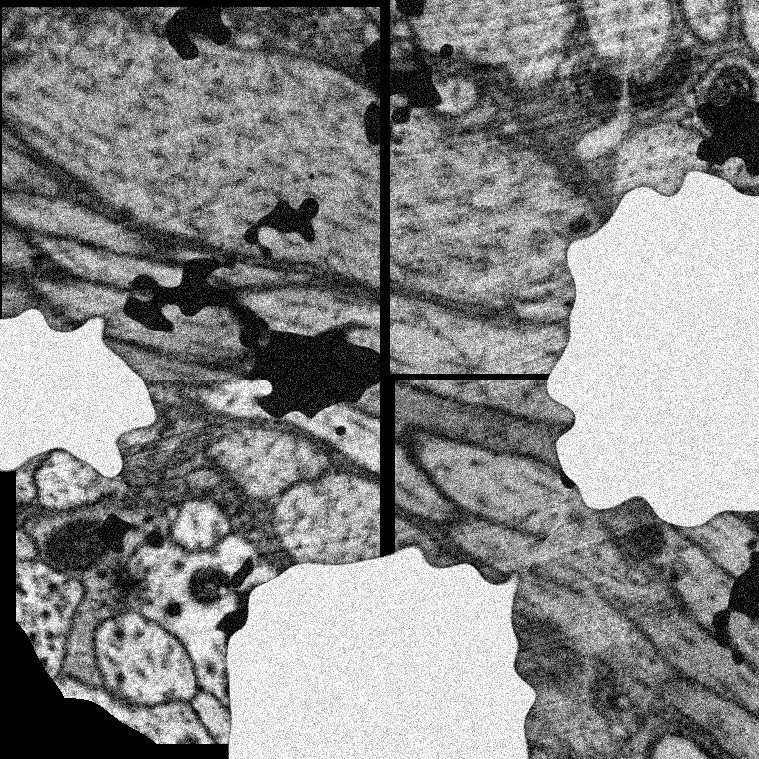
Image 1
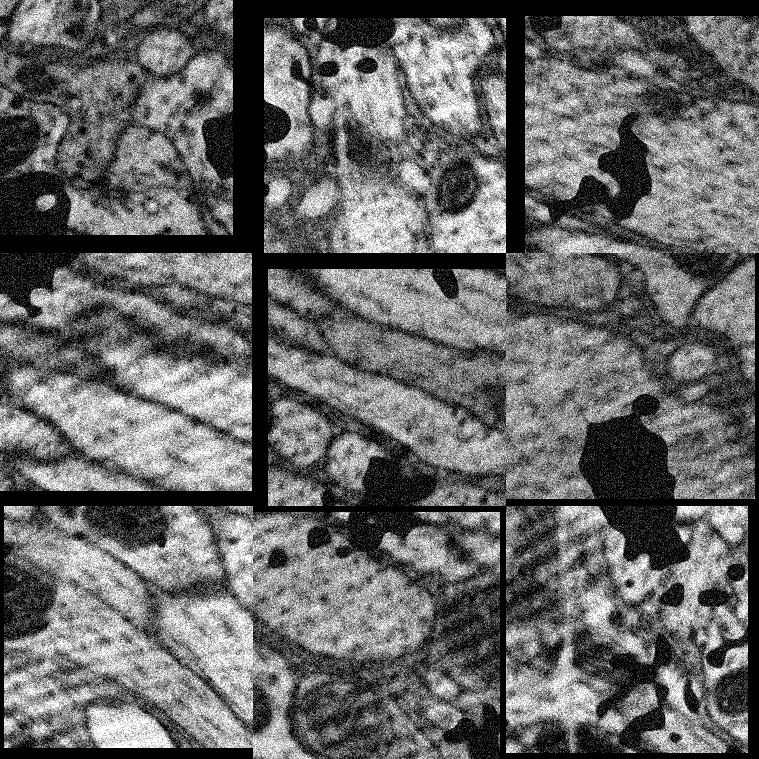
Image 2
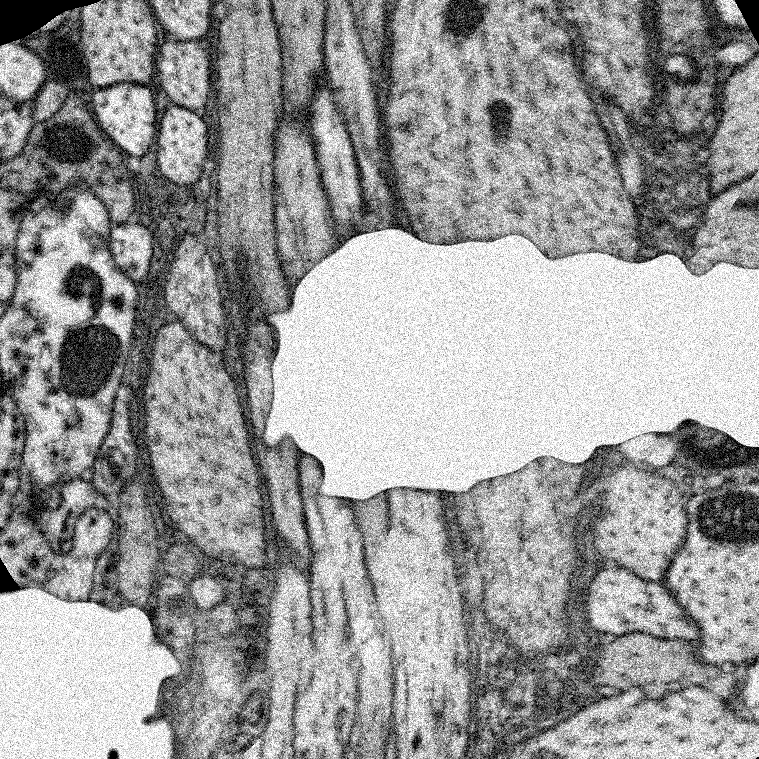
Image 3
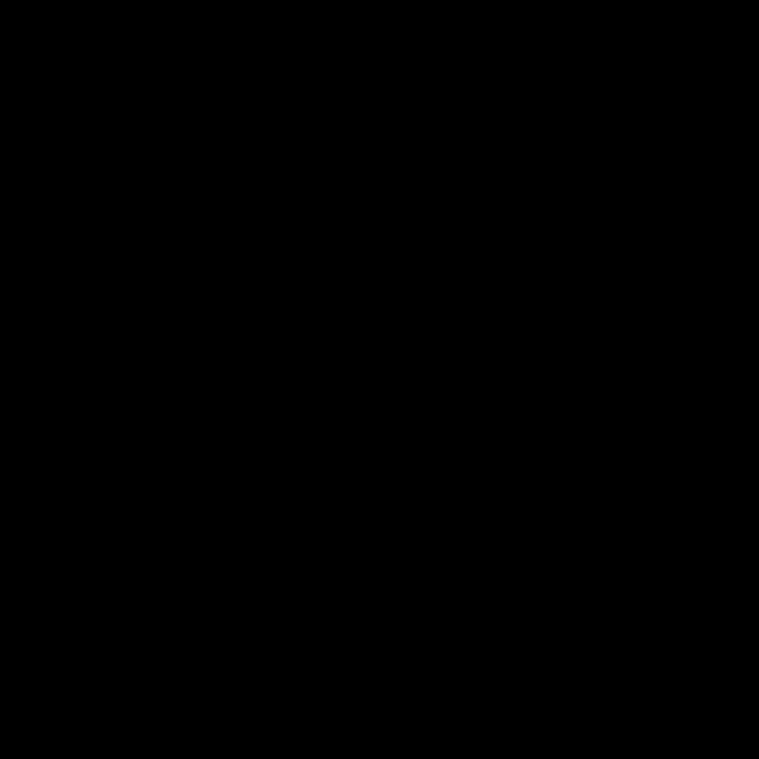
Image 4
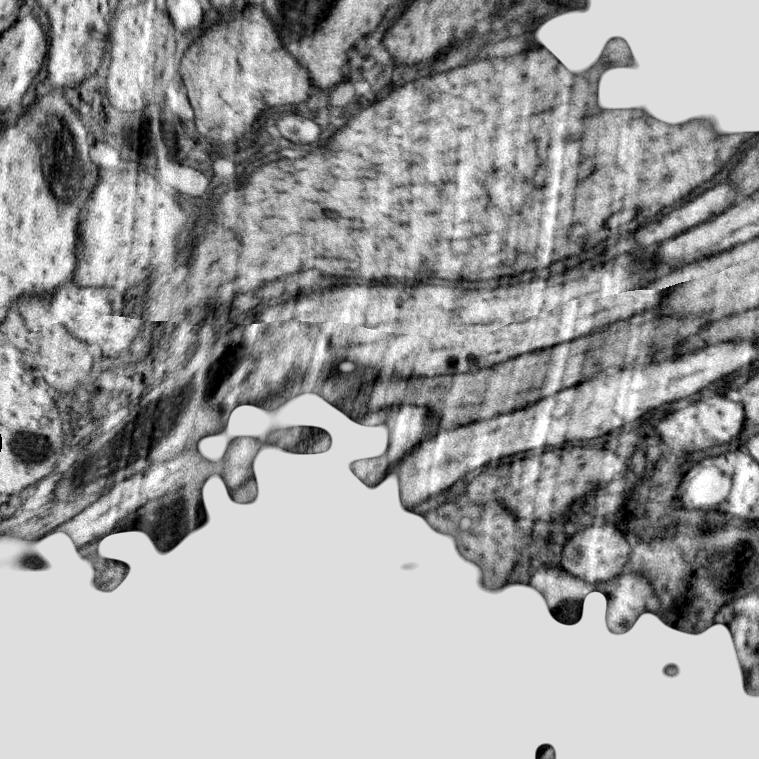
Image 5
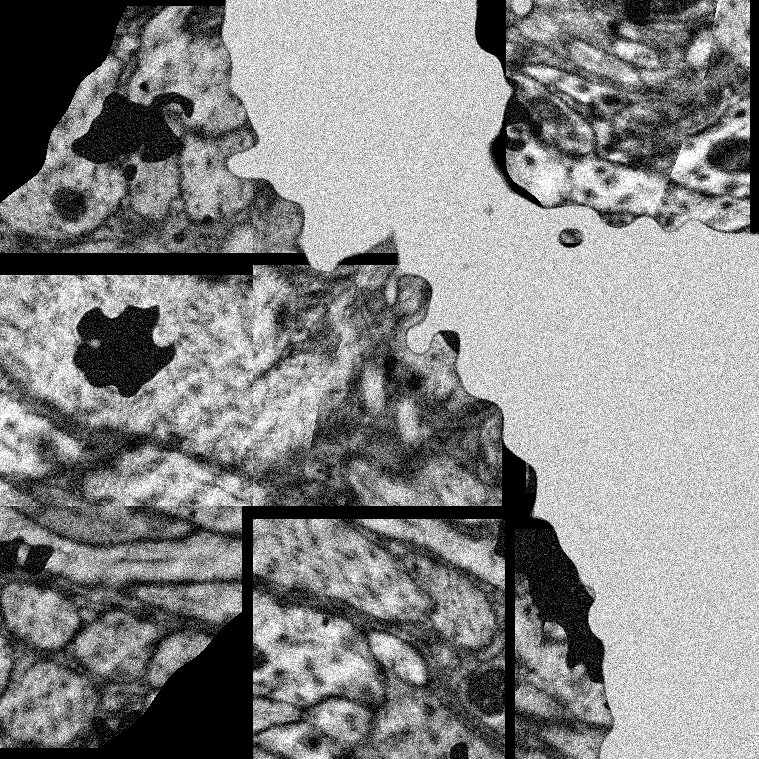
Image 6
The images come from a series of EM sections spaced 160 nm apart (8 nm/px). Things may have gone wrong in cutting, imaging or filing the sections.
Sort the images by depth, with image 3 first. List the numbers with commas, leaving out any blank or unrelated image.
3, 1, 5, 2, 6

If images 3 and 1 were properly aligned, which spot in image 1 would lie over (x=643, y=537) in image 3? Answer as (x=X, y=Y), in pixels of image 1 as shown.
(x=687, y=162)

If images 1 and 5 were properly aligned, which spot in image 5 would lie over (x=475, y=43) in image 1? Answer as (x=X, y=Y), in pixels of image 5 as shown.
(x=270, y=82)

